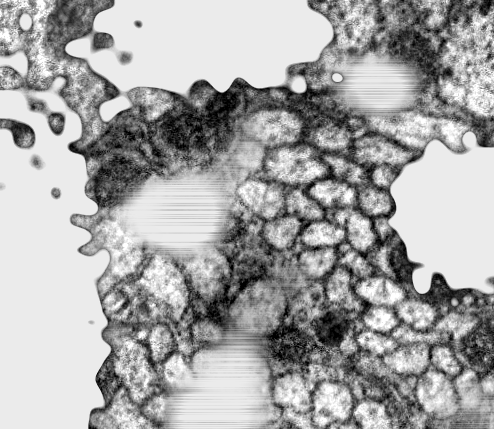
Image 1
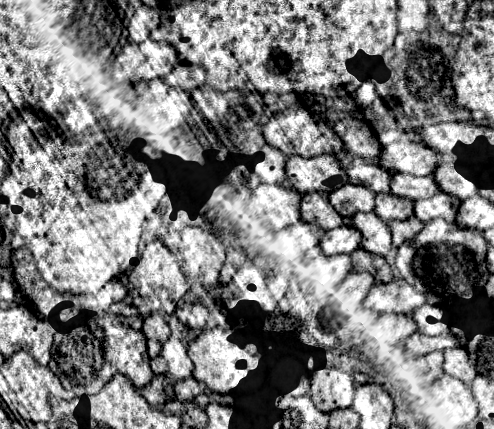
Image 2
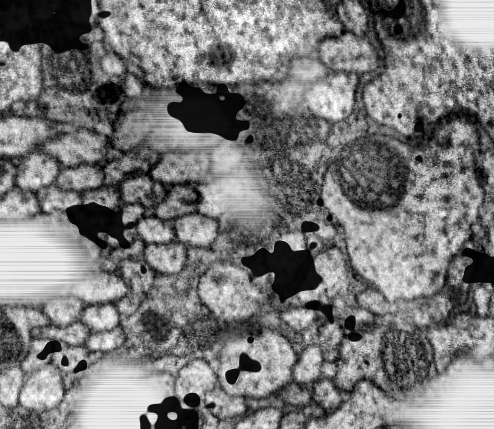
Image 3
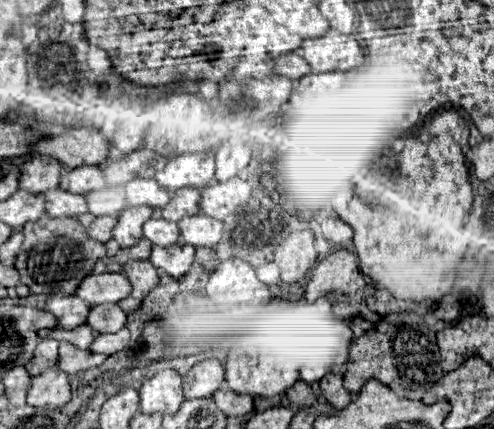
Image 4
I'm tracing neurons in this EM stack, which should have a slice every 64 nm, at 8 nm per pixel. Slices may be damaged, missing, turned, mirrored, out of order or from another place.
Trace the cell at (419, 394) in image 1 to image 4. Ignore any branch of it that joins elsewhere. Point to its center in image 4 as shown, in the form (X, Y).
(51, 390)

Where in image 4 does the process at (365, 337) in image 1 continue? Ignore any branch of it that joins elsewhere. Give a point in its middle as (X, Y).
(105, 344)

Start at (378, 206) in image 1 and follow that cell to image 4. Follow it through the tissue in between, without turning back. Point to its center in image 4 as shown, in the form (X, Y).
(108, 203)

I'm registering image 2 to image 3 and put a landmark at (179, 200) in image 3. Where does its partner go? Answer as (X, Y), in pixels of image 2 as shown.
(321, 208)

